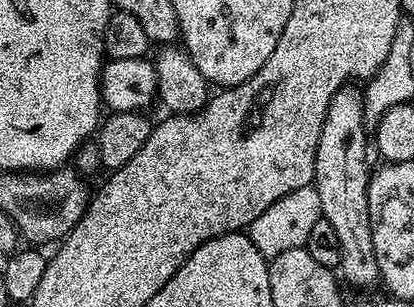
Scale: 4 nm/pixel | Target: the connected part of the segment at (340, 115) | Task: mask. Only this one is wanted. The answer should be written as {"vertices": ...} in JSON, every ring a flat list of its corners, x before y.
{"vertices":[[342,86,333,96,329,112,325,112,325,124,321,124,321,140,317,140,313,185,317,197,321,199,322,218,329,220,341,244,341,260,337,270,342,281,351,286,371,286,379,282,379,269,377,252,373,252,373,232,369,224,367,199,367,185,371,179,367,170,369,126,363,121,363,95,358,89,351,89,355,88]]}

